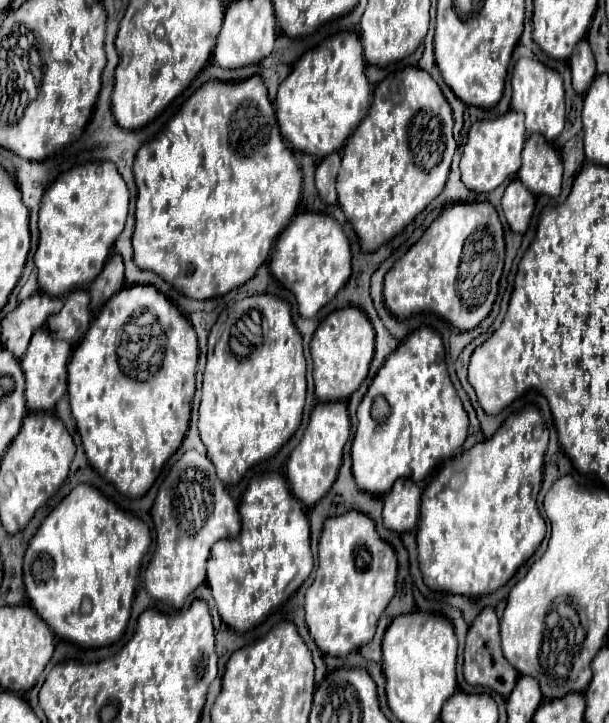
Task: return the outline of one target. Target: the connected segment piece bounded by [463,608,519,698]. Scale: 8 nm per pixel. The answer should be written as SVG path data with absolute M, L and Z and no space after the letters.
M485 608L469 628L467 646L465 646L465 660L463 660L463 676L473 686L485 686L507 698L515 688L519 674L511 664L503 658L499 648L499 618L491 608Z

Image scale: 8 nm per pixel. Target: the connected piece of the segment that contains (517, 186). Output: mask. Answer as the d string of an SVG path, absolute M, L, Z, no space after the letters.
M515 178L503 194L503 212L513 232L525 234L535 210L535 196L527 192L519 178Z

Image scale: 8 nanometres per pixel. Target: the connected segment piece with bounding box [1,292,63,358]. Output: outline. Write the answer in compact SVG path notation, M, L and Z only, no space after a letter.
M37 292L31 298L23 300L11 314L3 318L1 344L15 358L23 358L33 332L43 328L47 316L59 312L61 306L63 302L59 298L51 298L43 292Z

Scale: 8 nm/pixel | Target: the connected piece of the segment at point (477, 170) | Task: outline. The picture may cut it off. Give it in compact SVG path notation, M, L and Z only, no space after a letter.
M509 110L505 116L497 120L481 120L471 126L469 140L463 146L463 156L461 156L461 180L471 192L475 194L491 192L505 178L517 176L521 164L521 150L527 140L523 120L525 116L521 112Z

